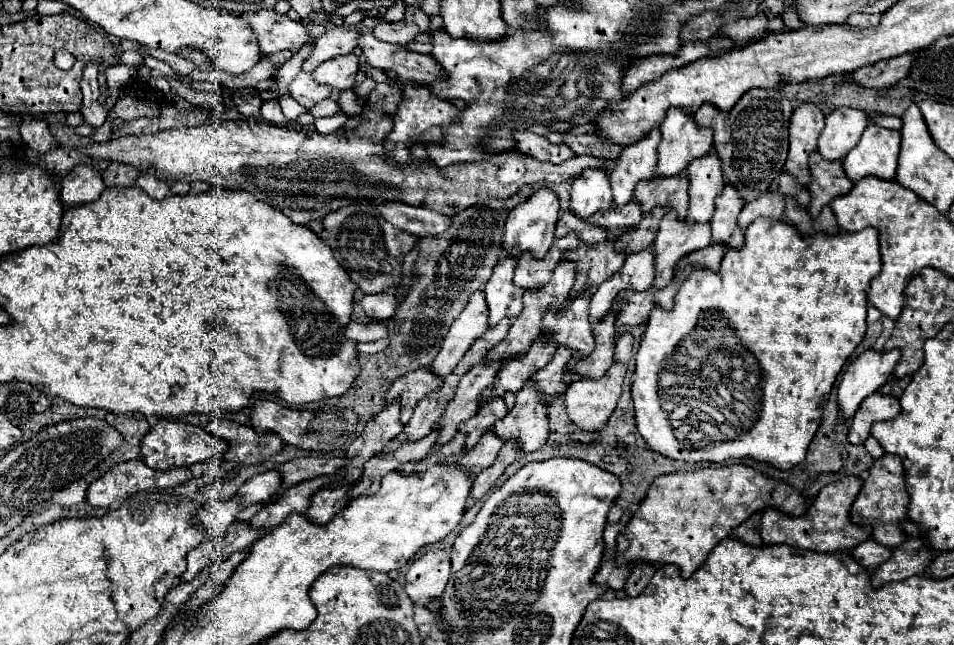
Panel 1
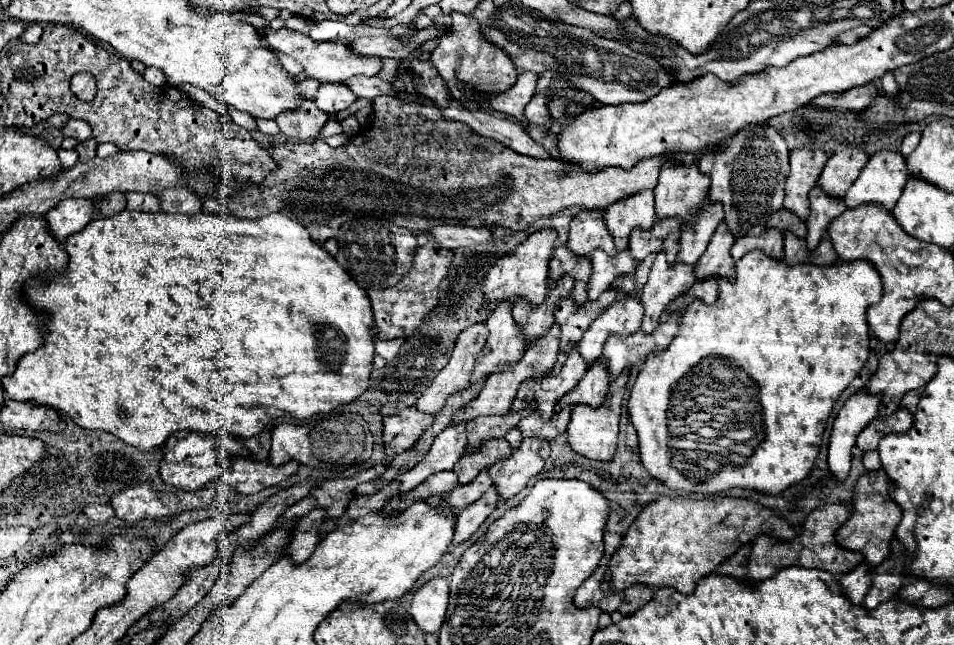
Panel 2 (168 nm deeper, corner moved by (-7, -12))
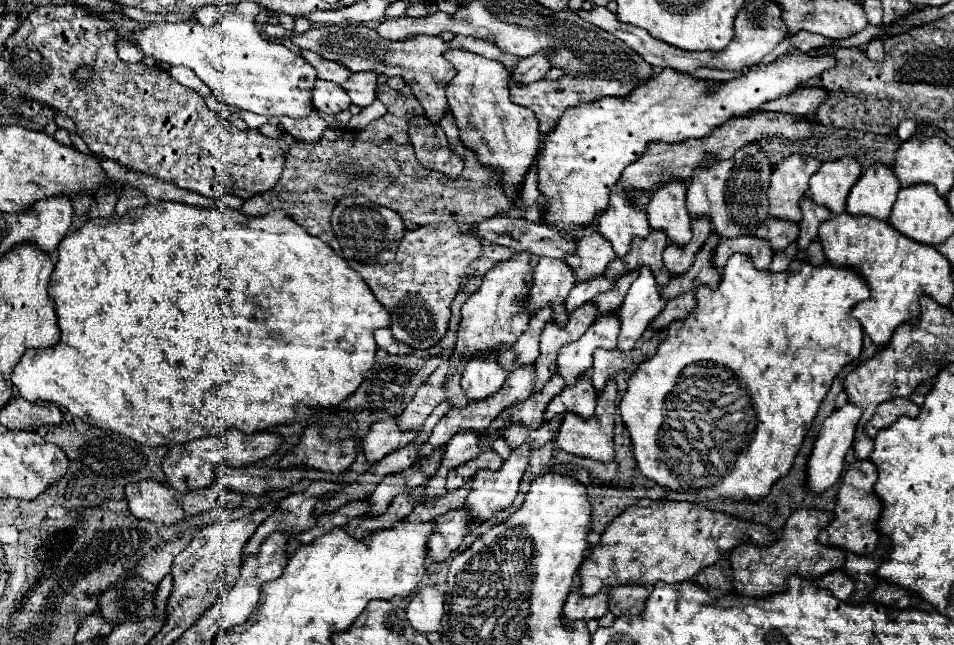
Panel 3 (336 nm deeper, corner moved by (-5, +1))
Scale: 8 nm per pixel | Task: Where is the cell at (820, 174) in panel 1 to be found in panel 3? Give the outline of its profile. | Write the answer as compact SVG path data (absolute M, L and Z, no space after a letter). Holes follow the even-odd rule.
M803 198L799 206L801 206L803 220L799 224L801 232L799 232L799 238L797 238L797 246L799 246L799 250L805 250L817 238L819 224L829 220L829 216L833 216L833 214L827 208L813 204L809 198Z

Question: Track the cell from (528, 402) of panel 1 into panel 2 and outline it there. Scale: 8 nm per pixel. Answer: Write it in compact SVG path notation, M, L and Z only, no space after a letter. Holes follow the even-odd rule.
M525 437L507 459L497 461L489 467L491 479L503 499L517 495L531 477L543 471L549 459L549 443L539 437Z

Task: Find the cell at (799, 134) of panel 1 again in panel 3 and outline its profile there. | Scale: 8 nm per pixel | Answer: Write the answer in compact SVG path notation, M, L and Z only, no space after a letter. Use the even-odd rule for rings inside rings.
M793 154L775 166L769 184L769 218L801 222L799 200L805 196L809 178L819 170L821 162L809 156Z

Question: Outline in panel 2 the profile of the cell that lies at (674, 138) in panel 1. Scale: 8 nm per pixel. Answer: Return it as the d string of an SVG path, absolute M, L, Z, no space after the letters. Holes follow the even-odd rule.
M671 159L665 161L659 173L659 183L655 191L655 213L657 217L681 217L683 221L691 221L691 217L705 205L709 189L709 177L699 173L699 167L687 163L673 163Z

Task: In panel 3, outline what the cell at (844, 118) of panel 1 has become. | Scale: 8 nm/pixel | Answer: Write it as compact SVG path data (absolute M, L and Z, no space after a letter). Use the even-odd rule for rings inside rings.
M849 156L845 160L825 162L811 176L807 196L815 204L829 208L833 214L843 214L847 194L859 180L859 176L861 166L857 164L857 160L849 160Z

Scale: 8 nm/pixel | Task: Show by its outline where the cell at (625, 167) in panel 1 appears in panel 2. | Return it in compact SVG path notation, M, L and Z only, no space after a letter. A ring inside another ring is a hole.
M651 189L635 193L631 197L619 199L615 201L615 205L611 205L605 211L605 223L609 233L615 239L617 251L625 249L629 243L629 235L635 227L641 229L649 229L653 223L657 221L655 215L655 195Z

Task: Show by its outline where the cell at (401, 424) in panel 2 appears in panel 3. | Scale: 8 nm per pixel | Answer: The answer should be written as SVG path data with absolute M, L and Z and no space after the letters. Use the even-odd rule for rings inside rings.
M385 418L369 430L361 446L363 446L367 462L375 464L387 454L411 444L415 438L417 438L417 432L401 432L395 424L395 418Z

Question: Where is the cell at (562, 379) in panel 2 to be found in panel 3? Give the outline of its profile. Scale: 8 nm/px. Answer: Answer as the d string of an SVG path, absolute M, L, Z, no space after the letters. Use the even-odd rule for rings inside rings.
M553 376L553 380L549 380L549 384L545 384L545 388L533 396L529 396L529 400L515 404L513 408L509 408L507 418L513 424L523 424L527 428L541 428L543 424L543 412L549 404L549 400L553 400L553 396L557 396L561 390L565 388L561 376Z

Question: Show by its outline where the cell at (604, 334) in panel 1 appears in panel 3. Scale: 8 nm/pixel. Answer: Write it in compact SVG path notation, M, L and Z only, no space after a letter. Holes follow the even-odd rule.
M583 376L583 380L577 380L573 388L565 388L559 396L555 396L549 402L545 410L545 422L563 416L567 412L573 412L587 420L595 412L595 400L597 394L593 392L593 384L589 384L589 380Z

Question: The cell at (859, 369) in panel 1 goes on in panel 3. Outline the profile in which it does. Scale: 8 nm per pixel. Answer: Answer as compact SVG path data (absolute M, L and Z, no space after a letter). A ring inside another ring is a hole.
M845 404L841 410L835 410L821 426L819 436L813 444L811 456L807 460L807 490L813 494L821 494L825 490L829 490L841 476L843 472L843 462L845 462L845 454L853 444L853 434L857 428L857 422L861 418L861 408L853 408L853 404Z

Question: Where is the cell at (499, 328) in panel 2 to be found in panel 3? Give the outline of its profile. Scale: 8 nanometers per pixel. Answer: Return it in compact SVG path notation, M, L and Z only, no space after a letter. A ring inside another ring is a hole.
M497 352L489 354L487 358L477 356L465 364L461 388L465 390L469 402L485 400L503 386L507 376L509 374L497 364Z

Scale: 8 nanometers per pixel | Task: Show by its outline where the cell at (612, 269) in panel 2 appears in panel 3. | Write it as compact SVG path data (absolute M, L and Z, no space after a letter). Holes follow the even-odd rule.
M599 276L599 280L593 280L589 284L575 284L573 290L569 292L569 296L565 298L567 314L571 314L575 308L591 302L597 294L607 292L609 288L613 288L613 284L615 284L615 280L605 280L603 276Z

